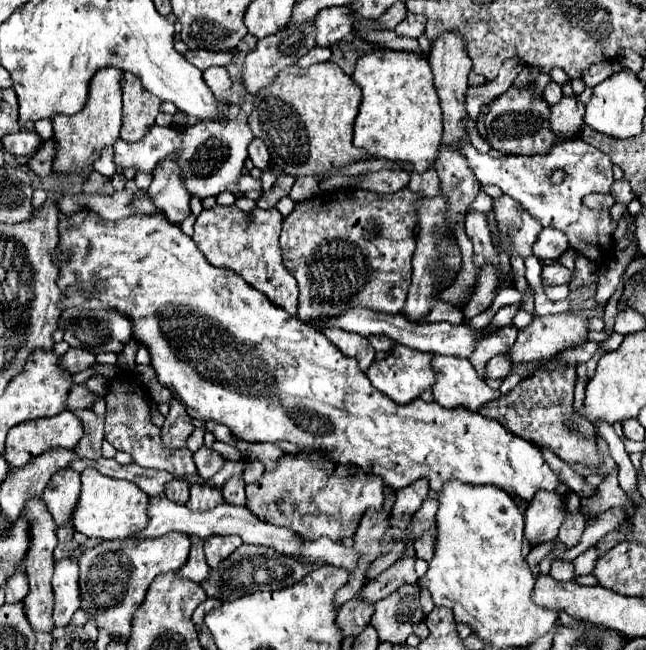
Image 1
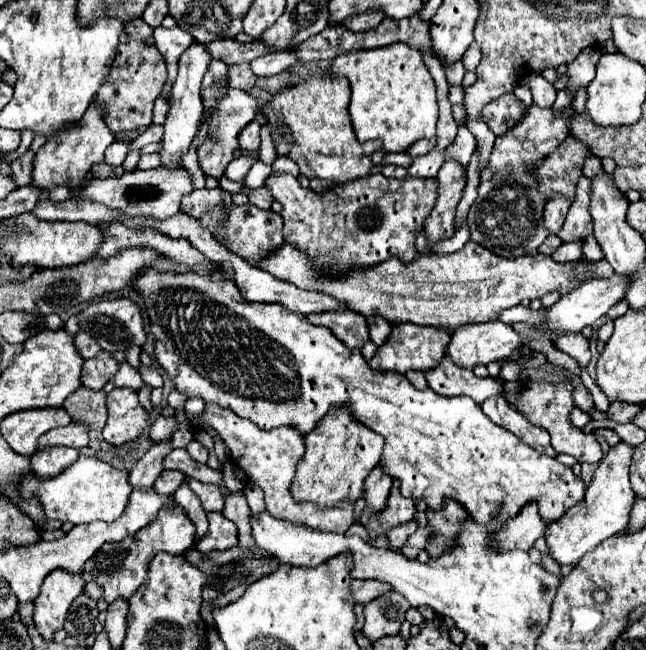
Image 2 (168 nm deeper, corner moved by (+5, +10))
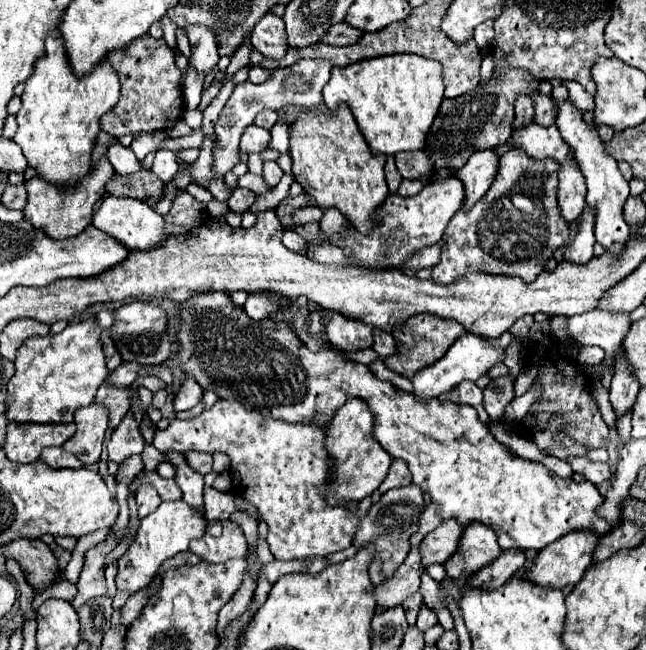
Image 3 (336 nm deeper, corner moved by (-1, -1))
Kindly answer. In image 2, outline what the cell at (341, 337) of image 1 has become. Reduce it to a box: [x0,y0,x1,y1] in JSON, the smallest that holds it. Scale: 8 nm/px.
[305,310,369,348]

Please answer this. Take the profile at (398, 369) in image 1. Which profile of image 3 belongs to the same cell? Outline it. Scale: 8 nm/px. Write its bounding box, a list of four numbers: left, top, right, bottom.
[383,315,465,379]

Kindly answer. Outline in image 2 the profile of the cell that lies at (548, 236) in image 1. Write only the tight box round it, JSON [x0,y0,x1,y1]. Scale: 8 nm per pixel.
[543,194,571,234]

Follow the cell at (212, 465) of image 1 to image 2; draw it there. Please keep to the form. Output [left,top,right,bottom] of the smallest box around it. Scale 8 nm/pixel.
[187,440,207,464]

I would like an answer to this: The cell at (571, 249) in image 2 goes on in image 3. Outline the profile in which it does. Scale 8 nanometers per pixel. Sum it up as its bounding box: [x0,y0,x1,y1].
[563,207,595,263]

